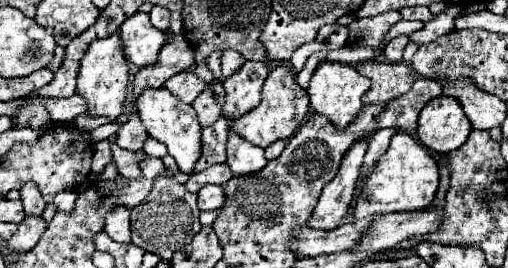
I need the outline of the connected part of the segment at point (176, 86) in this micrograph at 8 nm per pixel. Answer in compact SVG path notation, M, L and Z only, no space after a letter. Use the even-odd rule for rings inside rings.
M181 71L181 73L173 75L173 79L169 79L169 81L165 83L165 87L167 87L179 101L183 101L183 103L193 103L193 99L195 99L201 91L207 89L207 85L205 85L201 79L197 79L197 77L193 75L193 71Z

